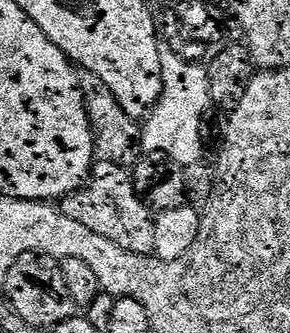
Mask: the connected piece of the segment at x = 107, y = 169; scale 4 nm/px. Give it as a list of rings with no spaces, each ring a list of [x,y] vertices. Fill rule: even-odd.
[[[99,160],[92,165],[85,185],[78,192],[62,199],[61,209],[73,220],[85,224],[91,232],[105,236],[113,244],[134,254],[155,254],[155,220],[153,210],[142,202],[128,171],[120,163]]]

